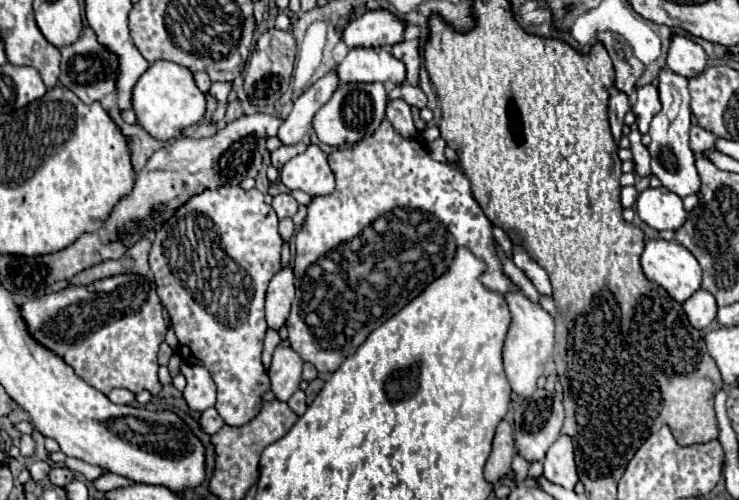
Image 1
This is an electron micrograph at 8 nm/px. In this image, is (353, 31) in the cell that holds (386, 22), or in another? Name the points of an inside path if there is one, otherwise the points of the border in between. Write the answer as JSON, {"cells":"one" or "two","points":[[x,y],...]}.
{"cells":"one","points":[[378,30]]}

